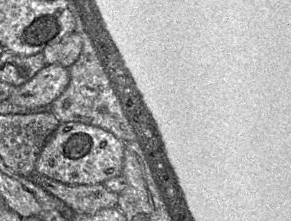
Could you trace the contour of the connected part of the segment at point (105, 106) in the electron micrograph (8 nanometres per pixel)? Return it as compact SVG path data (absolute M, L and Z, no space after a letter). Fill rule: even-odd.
M74 30L74 32L79 34L82 39L81 53L74 64L68 68L70 75L69 83L62 94L52 102L49 107L50 111L57 118L59 123L80 122L86 125L97 126L112 133L116 138L123 142L135 141L134 133L123 115L121 106L110 87L108 78L102 69L95 49L93 48L88 36L85 32L81 34L77 30Z

